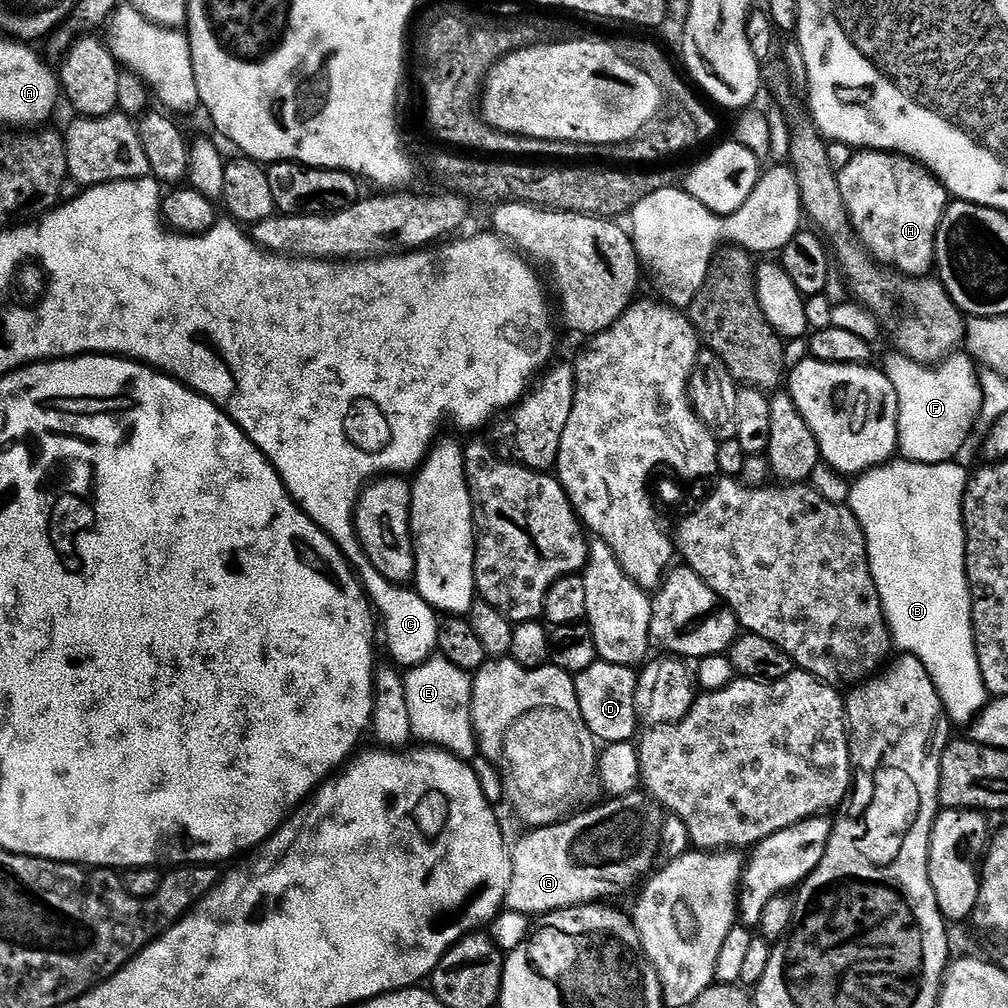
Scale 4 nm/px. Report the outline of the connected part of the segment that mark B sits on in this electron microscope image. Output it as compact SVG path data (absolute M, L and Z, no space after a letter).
M892 458L885 464L879 464L865 472L859 473L851 481L846 501L852 513L858 518L858 522L864 531L866 546L868 547L868 565L872 571L872 577L876 583L876 589L880 595L880 601L884 607L884 619L888 622L888 631L892 637L892 643L901 653L909 656L917 656L926 666L934 686L944 703L944 711L947 719L957 720L960 724L971 725L977 714L982 712L989 703L990 693L982 678L982 670L978 666L978 654L976 653L976 635L972 629L972 592L968 589L968 575L966 574L966 558L964 557L964 491L968 489L970 479L969 469L964 469L960 462L947 464L919 464L913 460Z

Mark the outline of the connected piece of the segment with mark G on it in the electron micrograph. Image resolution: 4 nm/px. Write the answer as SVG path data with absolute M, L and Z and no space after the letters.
M587 814L573 818L569 824L552 824L549 828L536 828L528 832L516 845L511 845L512 873L510 886L504 899L510 911L555 913L559 909L579 906L586 902L586 884L582 884L582 868L574 866L570 854L582 842L582 838L598 834L597 815L592 819Z

